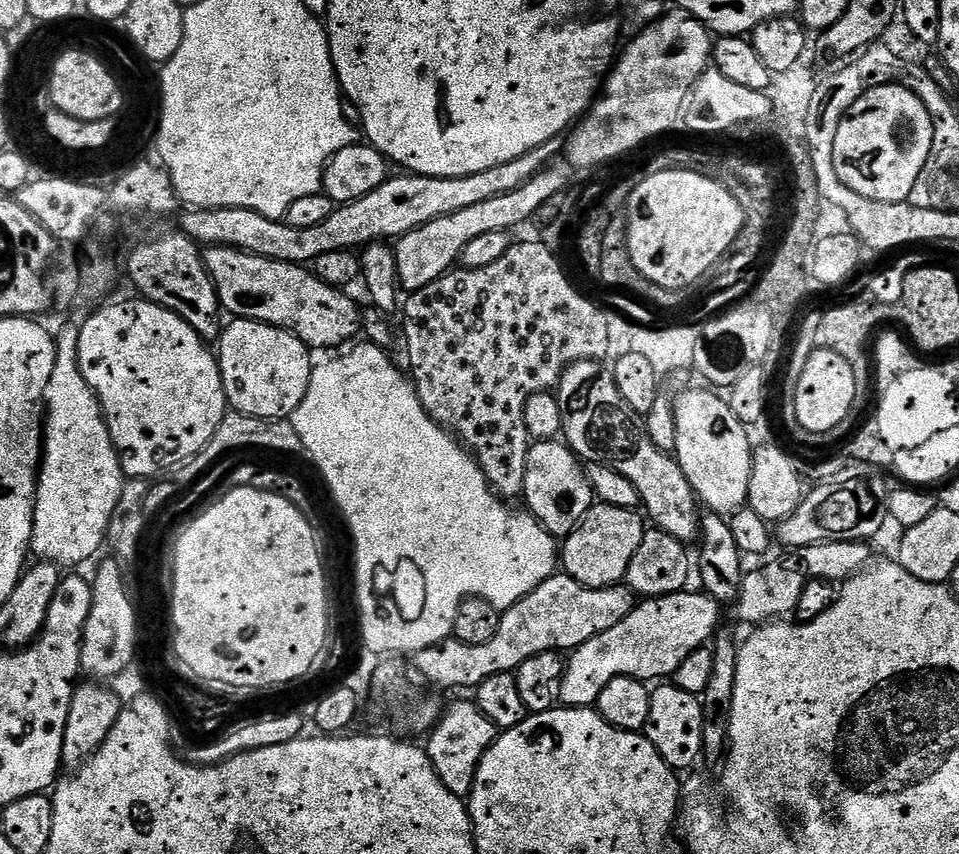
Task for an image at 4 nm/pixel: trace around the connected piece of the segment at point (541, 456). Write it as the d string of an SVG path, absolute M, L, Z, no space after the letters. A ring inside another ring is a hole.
M563 439L538 440L529 447L522 500L538 523L557 538L570 535L592 508L594 497L585 465Z

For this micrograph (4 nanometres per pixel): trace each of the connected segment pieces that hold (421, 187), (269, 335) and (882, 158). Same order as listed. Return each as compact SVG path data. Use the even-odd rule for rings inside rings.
M561 137L550 138L550 142L542 142L534 150L526 150L522 158L514 158L514 162L502 162L502 166L494 166L490 170L482 170L473 176L462 178L442 178L441 176L417 176L415 174L393 175L378 190L358 198L353 204L341 204L333 207L330 218L326 222L318 222L318 226L290 226L283 220L271 220L254 210L245 208L197 208L188 210L181 218L179 227L183 232L201 246L221 244L227 248L238 248L241 252L249 252L262 258L274 258L278 262L311 265L322 254L330 254L330 250L356 250L373 242L392 242L405 236L410 230L422 226L426 222L434 222L434 218L442 218L446 214L458 214L458 210L466 210L466 206L474 206L474 202L486 202L486 198L498 198L498 194L510 194L510 190L518 190L530 178L534 178L553 163L556 155L565 151L566 144Z
M243 318L229 319L223 325L218 337L219 344L218 359L222 374L222 386L231 411L241 412L243 416L253 416L263 420L286 420L291 417L294 410L298 410L302 398L306 398L306 390L310 386L314 367L313 353L307 344L286 330L263 324L257 320Z
M887 84L872 88L862 94L854 106L850 106L843 122L838 126L834 139L834 170L838 178L850 186L862 198L870 198L883 204L905 203L914 190L914 182L918 174L922 174L922 166L926 166L926 158L930 158L930 146L934 142L934 125L930 122L928 104L909 88L901 84Z

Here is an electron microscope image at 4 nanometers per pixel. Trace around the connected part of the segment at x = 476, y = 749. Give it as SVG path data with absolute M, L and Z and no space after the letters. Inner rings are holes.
M475 699L456 700L452 705L443 709L442 715L436 721L435 728L431 729L427 737L426 751L442 786L450 790L450 794L461 798L472 795L472 787L478 774L478 766L482 758L490 750L490 746L495 742L498 729L486 714L475 702Z

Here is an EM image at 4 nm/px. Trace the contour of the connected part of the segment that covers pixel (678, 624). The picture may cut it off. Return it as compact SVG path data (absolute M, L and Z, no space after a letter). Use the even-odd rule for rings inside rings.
M692 591L645 599L637 603L635 610L622 618L618 626L572 649L564 665L560 704L570 708L592 708L598 694L619 676L645 682L675 677L678 666L682 666L694 650L705 647L721 627L721 604L703 591Z

